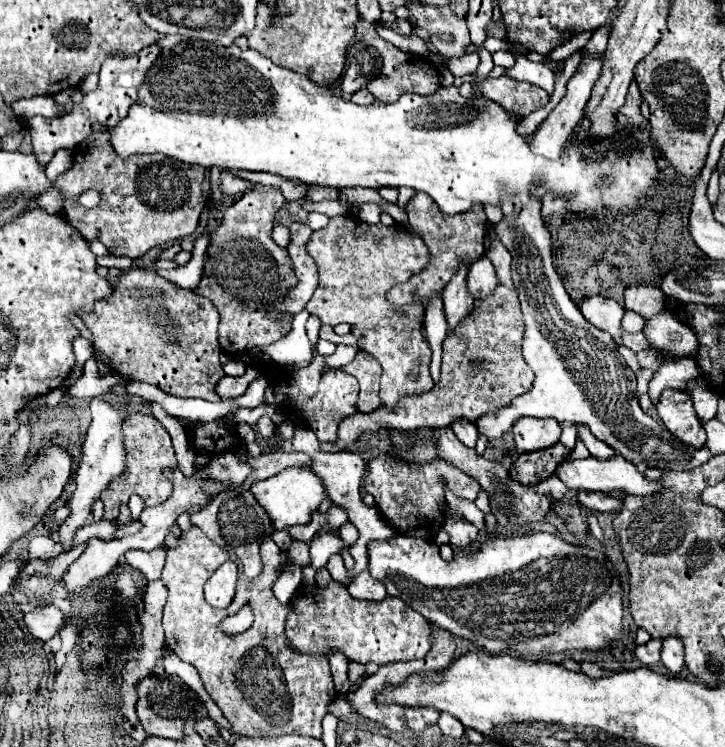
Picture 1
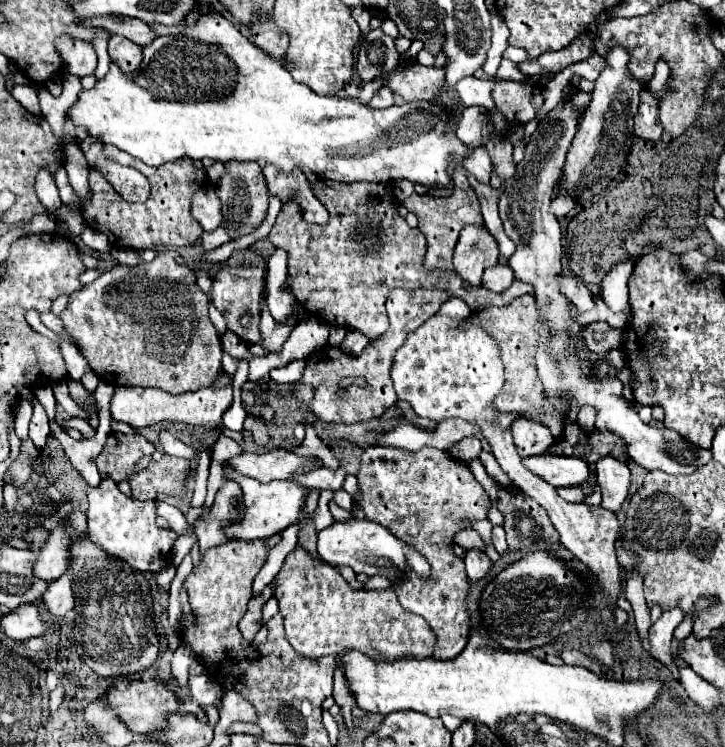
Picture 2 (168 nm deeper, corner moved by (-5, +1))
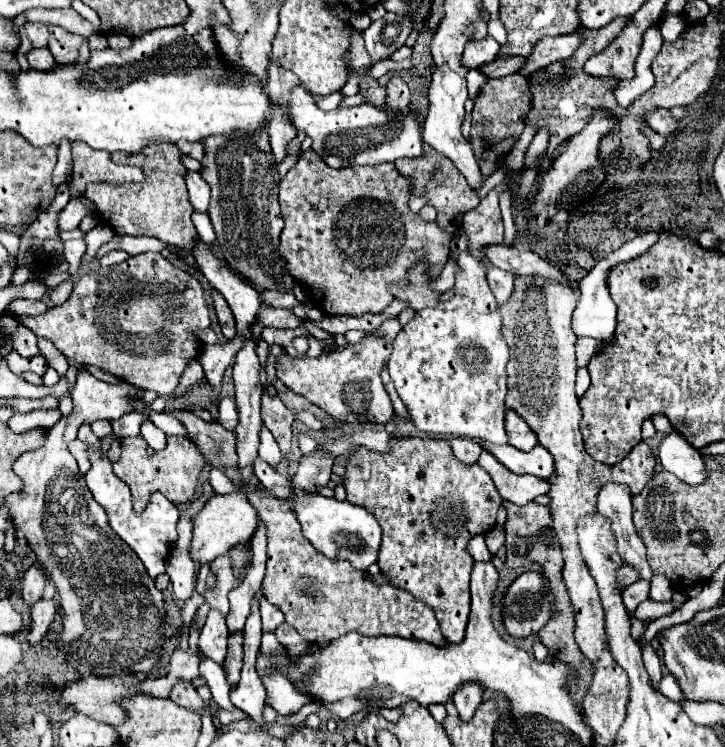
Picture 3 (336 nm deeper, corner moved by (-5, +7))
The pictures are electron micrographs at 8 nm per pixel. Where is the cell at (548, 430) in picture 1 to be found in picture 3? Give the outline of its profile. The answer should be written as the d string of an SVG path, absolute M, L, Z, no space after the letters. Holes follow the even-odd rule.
M513 410L505 412L505 430L511 446L519 450L531 450L533 446L537 446L537 436L531 432L527 422L521 416L517 416Z

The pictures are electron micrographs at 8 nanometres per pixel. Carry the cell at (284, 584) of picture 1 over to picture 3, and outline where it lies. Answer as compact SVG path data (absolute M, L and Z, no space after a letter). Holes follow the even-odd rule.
M261 600L259 610L261 610L263 630L265 630L265 632L275 632L275 630L277 630L277 626L285 622L285 620L283 620L283 614L281 614L273 604L269 604L267 600Z

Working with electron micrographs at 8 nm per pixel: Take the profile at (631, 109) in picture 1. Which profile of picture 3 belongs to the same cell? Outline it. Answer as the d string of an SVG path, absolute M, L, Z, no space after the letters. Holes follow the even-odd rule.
M653 110L647 118L649 118L647 120L649 128L661 136L669 136L671 132L675 132L679 128L679 120L675 120L669 110Z

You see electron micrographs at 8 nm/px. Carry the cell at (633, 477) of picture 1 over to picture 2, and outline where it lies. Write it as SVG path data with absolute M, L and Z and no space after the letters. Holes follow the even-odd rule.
M539 454L539 456L529 456L523 460L523 464L553 484L555 488L561 486L581 486L589 482L591 478L591 468L587 462L575 456L553 456L553 454Z

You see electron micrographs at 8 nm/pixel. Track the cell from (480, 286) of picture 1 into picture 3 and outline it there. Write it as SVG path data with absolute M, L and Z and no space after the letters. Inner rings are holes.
M489 268L487 280L489 280L489 286L491 286L497 302L499 304L505 304L505 300L509 300L511 292L513 292L515 274L513 272L505 272L501 268Z

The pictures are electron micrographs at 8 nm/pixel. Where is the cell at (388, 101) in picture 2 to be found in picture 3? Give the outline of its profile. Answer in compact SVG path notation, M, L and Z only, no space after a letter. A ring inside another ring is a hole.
M393 74L393 78L387 82L387 106L393 112L403 112L411 104L411 92L407 82L399 76Z

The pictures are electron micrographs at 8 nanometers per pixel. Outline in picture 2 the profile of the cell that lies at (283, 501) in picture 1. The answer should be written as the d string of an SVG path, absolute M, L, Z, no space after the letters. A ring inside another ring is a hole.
M235 472L229 474L231 478L239 480L239 486L243 488L243 496L245 496L245 504L243 504L243 520L239 524L231 524L225 528L225 534L229 538L237 538L237 540L257 540L257 538L271 538L273 534L279 534L281 530L289 528L291 524L295 524L301 516L303 504L307 500L309 490L305 486L301 486L299 482L285 478L285 480L273 480L273 482L257 482L255 478L247 478L247 476L239 476Z

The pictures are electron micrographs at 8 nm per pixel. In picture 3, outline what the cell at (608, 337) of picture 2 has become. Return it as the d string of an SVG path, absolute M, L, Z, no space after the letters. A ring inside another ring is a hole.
M579 338L577 340L577 366L583 368L589 364L589 360L597 354L599 348L599 340L593 338Z

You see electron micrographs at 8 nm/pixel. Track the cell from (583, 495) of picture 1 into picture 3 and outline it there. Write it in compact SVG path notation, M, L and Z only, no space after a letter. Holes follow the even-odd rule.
M481 452L477 464L483 466L489 472L489 476L493 478L501 498L509 500L517 506L533 502L533 498L537 498L539 494L549 492L549 482L545 482L537 476L521 476L521 474L509 472L489 452Z

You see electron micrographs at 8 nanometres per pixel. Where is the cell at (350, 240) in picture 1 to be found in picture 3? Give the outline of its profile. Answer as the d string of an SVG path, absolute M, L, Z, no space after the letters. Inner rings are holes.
M307 150L301 154L301 158L297 160L297 164L283 176L281 184L279 184L279 204L281 204L281 216L285 220L285 228L281 232L281 244L279 244L279 252L281 256L285 254L287 260L287 270L295 280L301 280L305 286L311 288L311 302L313 306L319 306L325 314L329 316L363 316L367 312L383 312L387 308L387 304L393 300L389 288L393 284L405 286L407 282L407 268L415 266L417 262L427 262L431 266L431 274L435 278L439 278L443 266L447 264L447 256L449 256L449 242L451 236L437 224L437 222L425 222L419 218L419 214L409 210L409 196L411 196L411 180L401 176L401 172L397 172L395 164L379 164L379 166L349 166L349 168L329 168L321 156L317 156L317 152Z

